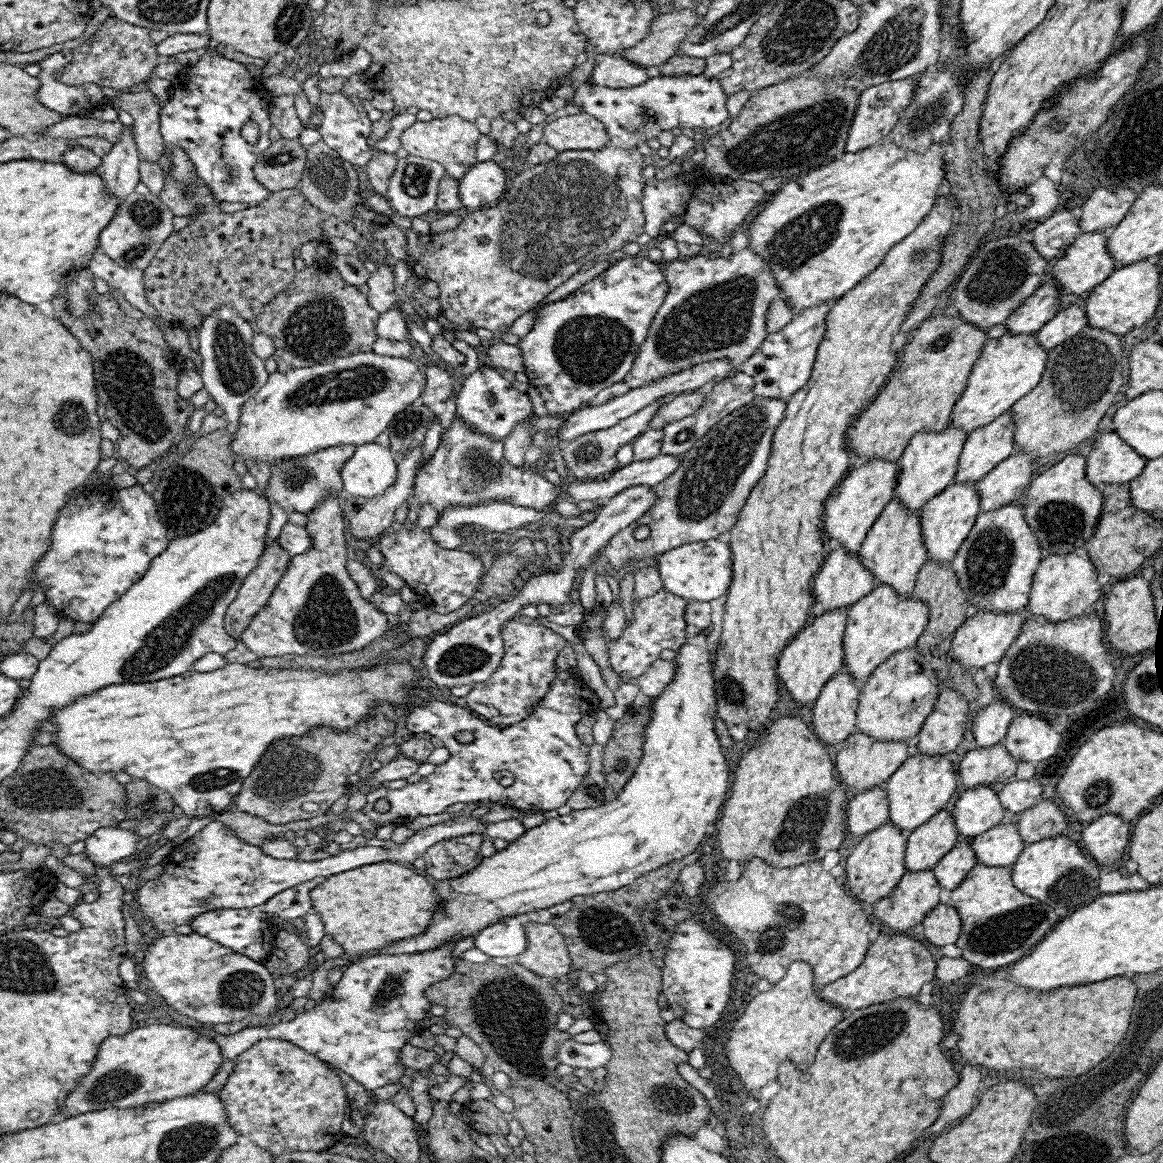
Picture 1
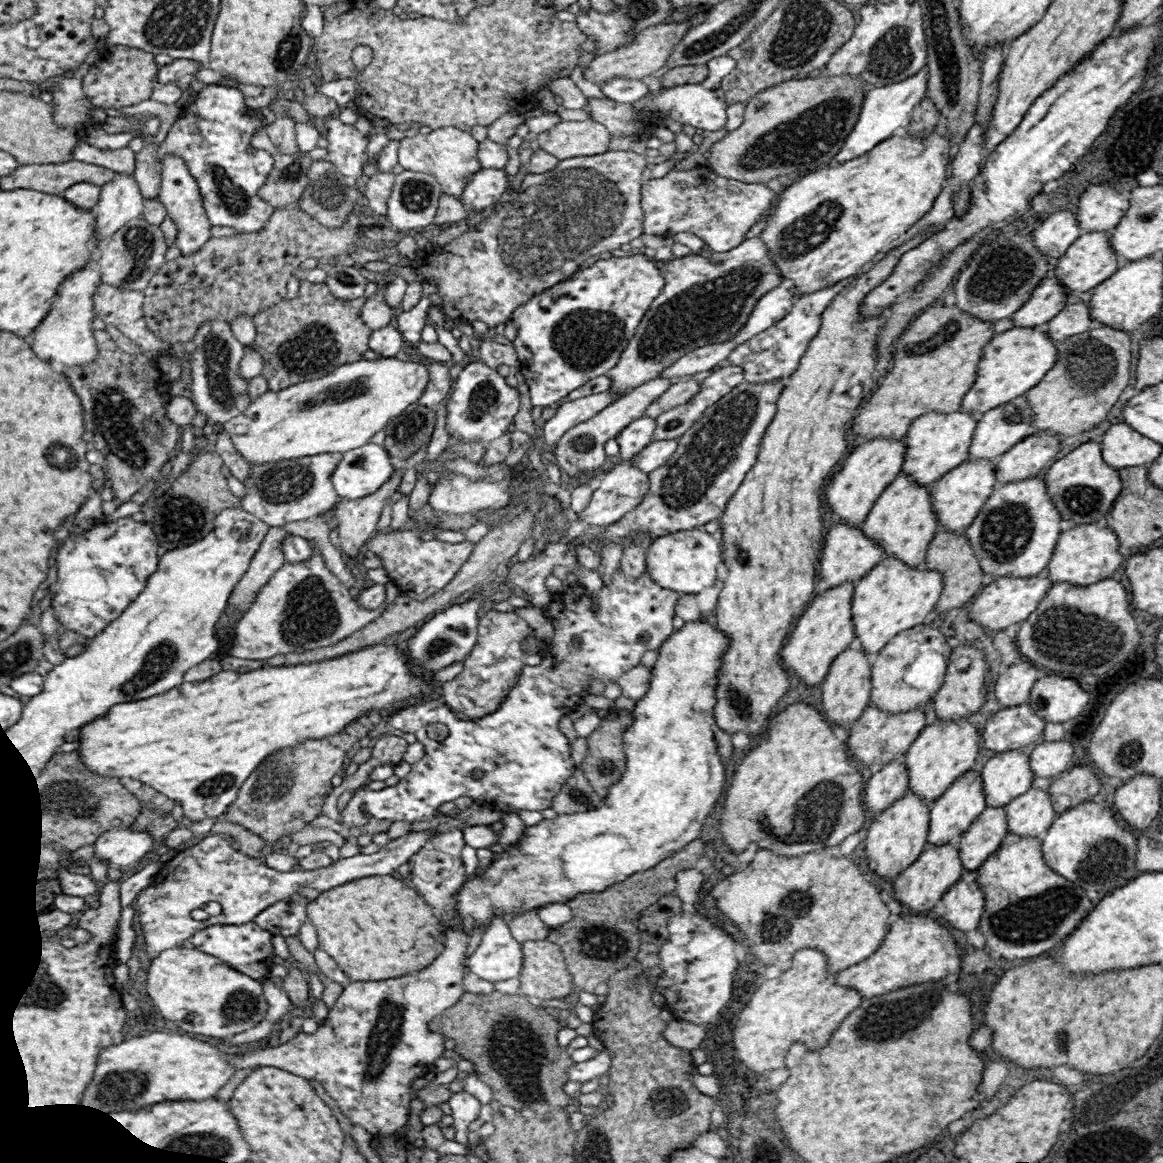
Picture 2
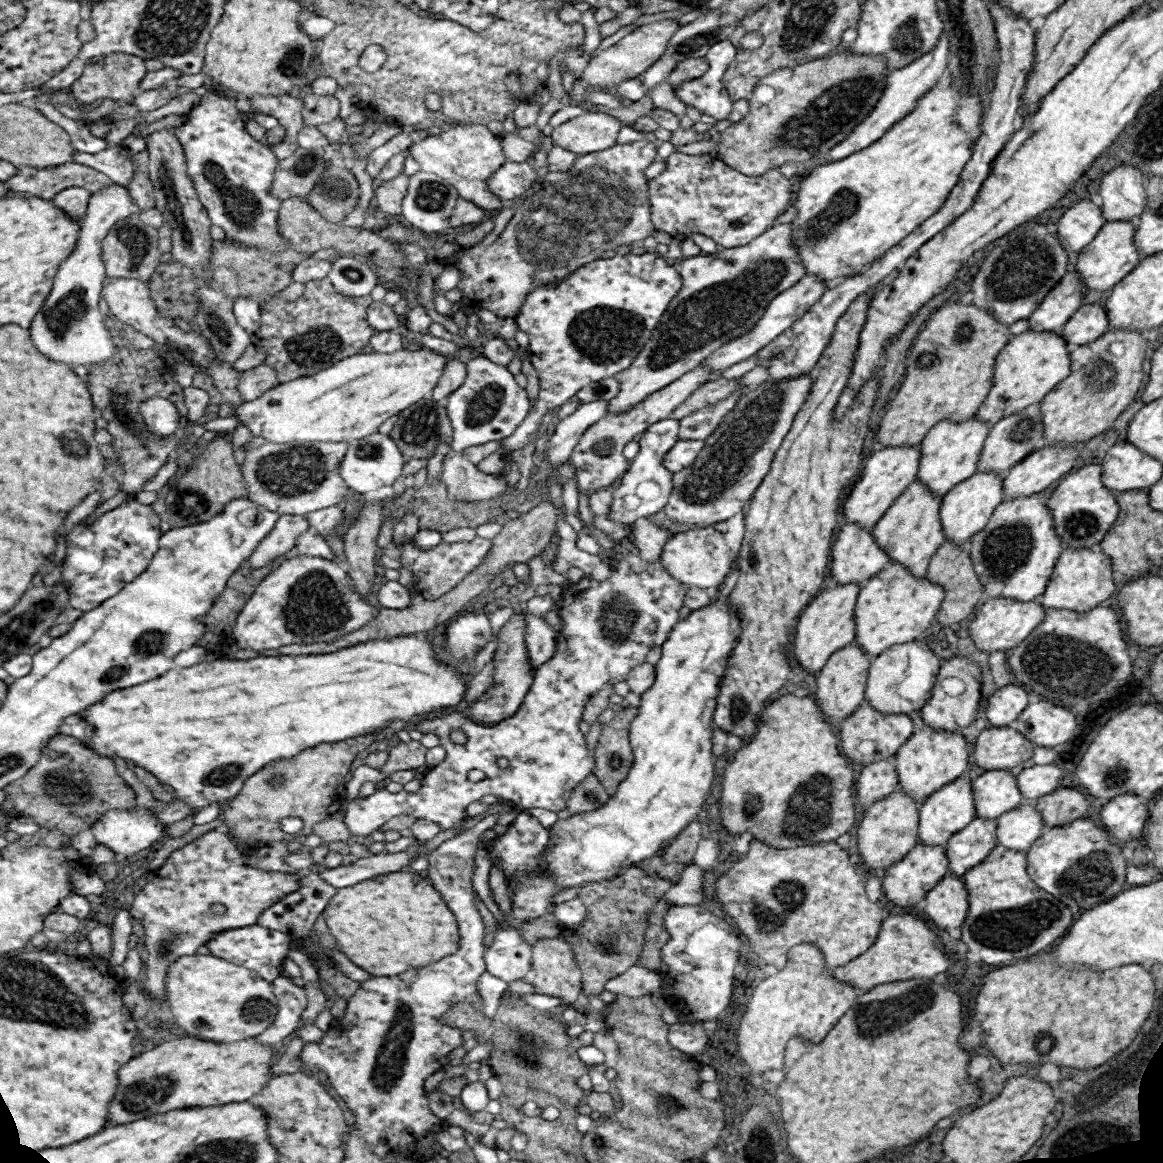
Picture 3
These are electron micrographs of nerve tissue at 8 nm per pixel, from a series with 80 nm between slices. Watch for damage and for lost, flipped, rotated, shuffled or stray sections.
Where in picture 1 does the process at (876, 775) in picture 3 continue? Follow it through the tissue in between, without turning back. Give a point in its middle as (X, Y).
(867, 812)

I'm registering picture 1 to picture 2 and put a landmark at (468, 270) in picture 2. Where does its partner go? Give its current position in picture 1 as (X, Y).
(472, 265)

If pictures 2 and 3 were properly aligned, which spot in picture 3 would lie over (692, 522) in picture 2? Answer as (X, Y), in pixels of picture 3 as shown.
(706, 523)

